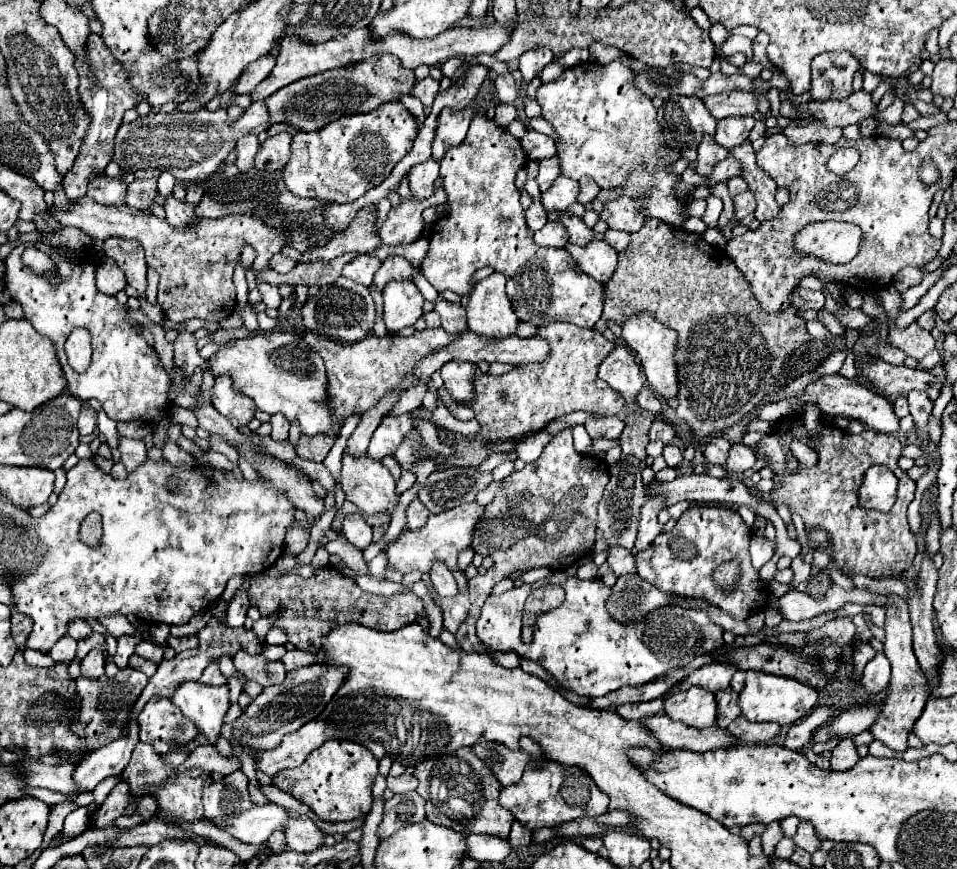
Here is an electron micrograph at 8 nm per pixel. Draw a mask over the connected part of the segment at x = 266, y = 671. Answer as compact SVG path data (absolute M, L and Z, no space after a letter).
M240 650L234 656L234 666L238 672L242 672L248 680L258 682L260 686L272 686L280 684L286 678L286 668L282 662L270 662L262 654L252 656Z

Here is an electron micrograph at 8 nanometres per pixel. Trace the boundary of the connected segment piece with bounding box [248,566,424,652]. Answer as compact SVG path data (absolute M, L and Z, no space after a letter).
M326 566L322 570L314 570L314 574L310 578L302 578L300 574L288 574L282 578L270 578L268 574L254 574L250 580L250 588L248 588L248 596L250 596L250 604L256 606L260 610L262 616L268 616L272 612L278 612L280 616L276 618L276 626L284 628L284 632L288 634L288 640L298 648L298 650L306 650L306 652L318 652L322 650L322 638L334 628L334 626L342 626L346 622L356 622L374 630L398 630L406 624L414 624L424 616L424 606L422 600L418 596L414 596L412 592L400 594L400 596L378 596L378 594L368 594L364 590L358 588L358 584L346 576L342 576L334 566Z

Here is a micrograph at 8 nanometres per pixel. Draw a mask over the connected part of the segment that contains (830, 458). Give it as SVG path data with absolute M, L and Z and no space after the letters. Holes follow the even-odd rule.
M800 418L778 422L772 434L758 444L758 452L766 458L766 464L774 470L776 478L782 480L782 486L772 492L772 504L786 504L790 512L802 516L806 526L830 532L834 542L834 562L838 568L848 566L854 574L864 574L870 578L890 578L892 572L908 570L916 556L916 538L908 528L906 508L914 500L916 482L910 480L908 474L898 466L902 456L902 444L898 438L874 430L848 434L844 430L822 424L820 438L812 446L818 454L818 464L812 468L800 464L798 472L788 474L784 466L786 454L790 452L788 442L792 438L808 442ZM874 464L886 464L898 478L898 500L886 514L858 508L858 488L862 484L862 476Z

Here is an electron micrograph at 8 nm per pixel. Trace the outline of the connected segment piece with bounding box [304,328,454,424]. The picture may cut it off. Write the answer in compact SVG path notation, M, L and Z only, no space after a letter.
M434 328L414 332L408 338L402 338L398 334L386 334L378 338L372 334L354 344L340 344L312 332L306 332L304 340L324 358L330 404L334 408L334 418L342 424L352 412L364 414L366 410L370 410L386 392L394 390L394 386L398 386L398 382L402 382L402 378L412 372L418 360L422 360L426 354L432 354L432 350L440 350L442 346L452 342L454 336L446 334L442 328Z

